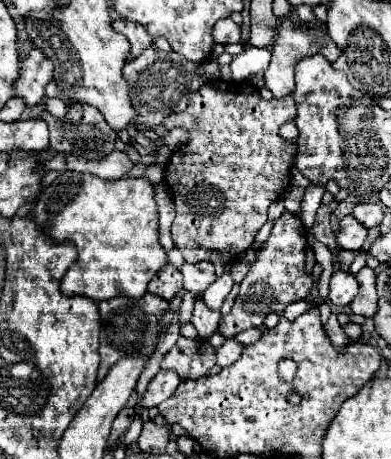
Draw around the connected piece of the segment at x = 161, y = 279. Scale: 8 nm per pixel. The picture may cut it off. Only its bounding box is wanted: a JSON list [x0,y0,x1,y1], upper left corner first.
[148,263,182,301]

